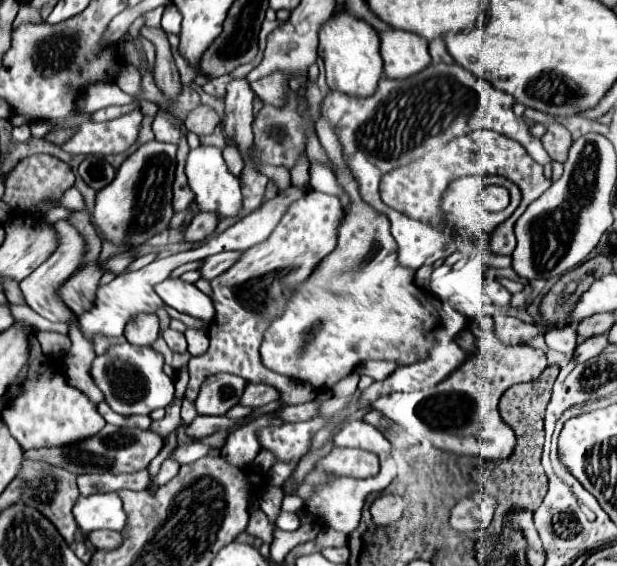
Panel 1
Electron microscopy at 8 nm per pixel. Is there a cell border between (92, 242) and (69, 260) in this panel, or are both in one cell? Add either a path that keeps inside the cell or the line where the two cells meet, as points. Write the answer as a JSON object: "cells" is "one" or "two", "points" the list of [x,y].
{"cells":"two","points":[[67,221],[75,227],[79,235],[84,239],[86,250],[84,250],[80,267],[70,278],[64,280],[59,285],[57,295],[77,315]]}

